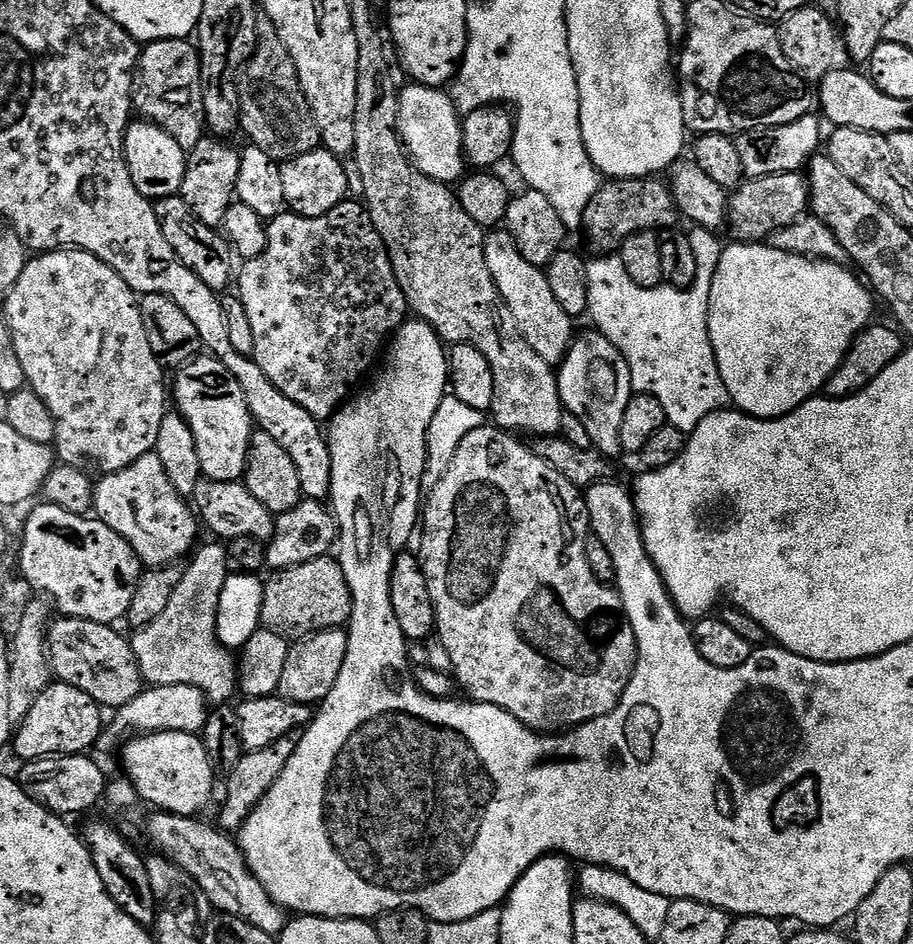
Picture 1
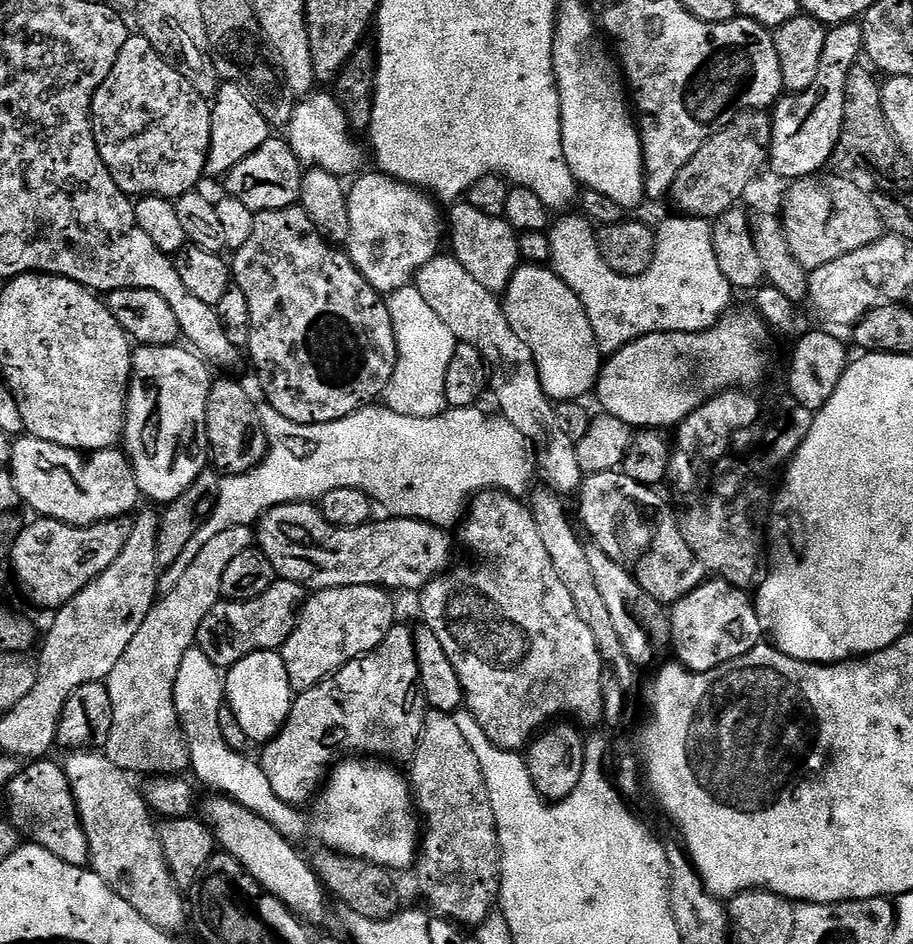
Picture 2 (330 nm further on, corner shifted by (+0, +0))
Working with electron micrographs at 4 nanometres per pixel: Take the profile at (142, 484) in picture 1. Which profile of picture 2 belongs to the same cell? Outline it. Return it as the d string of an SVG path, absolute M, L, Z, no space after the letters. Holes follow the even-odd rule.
M25 434L12 445L10 471L21 501L29 504L37 517L61 520L63 524L83 526L118 520L127 517L127 512L135 513L136 503L142 500L132 466L120 450L85 454Z

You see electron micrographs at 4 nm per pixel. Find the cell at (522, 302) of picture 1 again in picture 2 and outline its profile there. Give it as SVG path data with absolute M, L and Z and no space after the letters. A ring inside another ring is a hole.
M456 202L451 205L452 213L447 213L446 216L446 228L450 233L450 240L452 236L452 248L451 251L454 253L455 258L458 262L462 262L462 266L466 266L466 270L470 270L470 274L474 274L475 280L477 282L482 282L482 286L486 286L486 290L490 290L491 292L502 294L504 291L508 289L508 283L510 282L510 278L512 275L516 273L516 269L520 267L522 263L521 254L519 250L519 242L520 236L518 235L516 229L511 228L508 224L507 220L499 217L499 216L491 216L490 214L482 214L482 210L474 210L474 206L470 206L466 202Z

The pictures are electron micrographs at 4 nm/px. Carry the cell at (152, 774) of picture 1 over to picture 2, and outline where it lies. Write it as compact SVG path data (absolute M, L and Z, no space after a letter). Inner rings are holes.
M223 794L209 796L212 797L204 804L202 820L215 836L217 845L230 853L267 892L277 896L301 921L309 925L322 923L328 912L324 905L326 889L316 877L311 863L305 857L304 860L300 857L297 845L274 830L274 826L270 826L266 818L246 810L246 806L236 800Z

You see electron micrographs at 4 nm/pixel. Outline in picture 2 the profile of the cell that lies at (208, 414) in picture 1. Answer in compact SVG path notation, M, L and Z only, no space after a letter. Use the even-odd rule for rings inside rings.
M140 346L133 351L132 354L132 380L128 385L128 409L124 415L124 435L122 437L122 448L128 457L128 463L132 466L132 473L140 487L141 497L157 500L160 506L173 504L179 496L182 495L196 480L201 479L205 475L204 467L207 469L210 464L210 453L208 450L208 435L206 434L206 402L208 395L214 383L213 373L210 371L209 365L196 355L195 351L189 350L187 347L173 346L171 348L150 348Z

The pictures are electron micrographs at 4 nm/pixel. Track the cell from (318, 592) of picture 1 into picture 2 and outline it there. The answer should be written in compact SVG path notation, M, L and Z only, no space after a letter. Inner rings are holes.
M277 579L274 582L274 586L270 586L270 590L266 590L266 594L258 594L258 598L250 598L249 600L224 600L219 602L210 610L210 614L207 614L206 618L203 618L201 626L198 628L195 647L202 650L202 654L206 654L206 658L210 658L210 662L214 662L214 666L221 670L227 670L233 668L238 662L242 662L242 658L246 658L250 654L255 652L274 652L283 648L284 643L290 638L290 634L296 628L297 622L300 620L300 612L304 608L304 602L306 599L306 589L303 584L298 582L290 582L289 580Z

